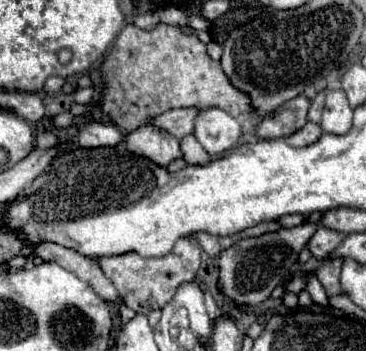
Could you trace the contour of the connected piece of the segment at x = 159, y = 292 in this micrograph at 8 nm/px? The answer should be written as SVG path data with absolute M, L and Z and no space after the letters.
M181 238L175 248L161 258L141 258L135 252L101 258L99 266L107 278L111 278L113 286L117 288L123 302L135 310L137 314L149 314L155 308L163 308L177 288L185 282L193 282L201 264L201 250L191 238Z

